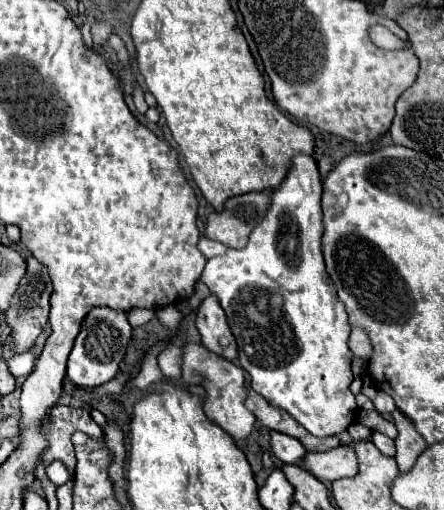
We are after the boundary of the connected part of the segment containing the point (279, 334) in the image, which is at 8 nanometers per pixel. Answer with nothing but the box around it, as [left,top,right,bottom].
[201,154,357,436]

